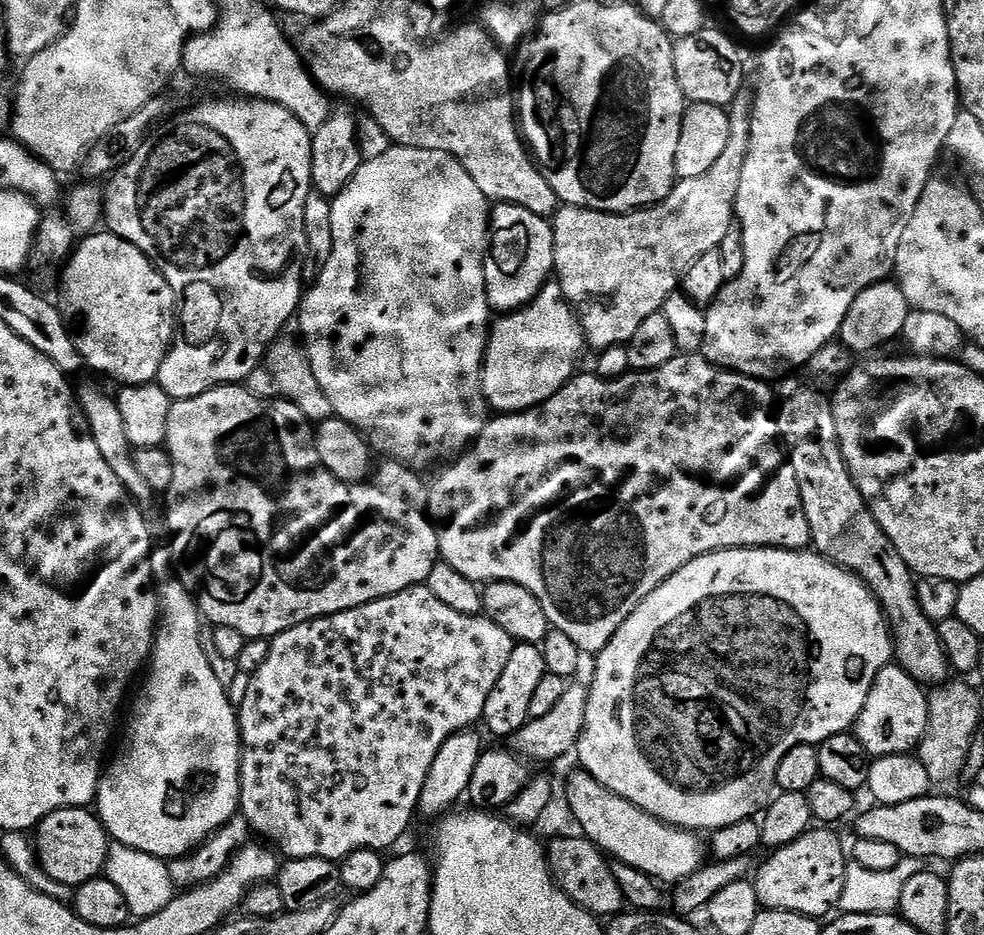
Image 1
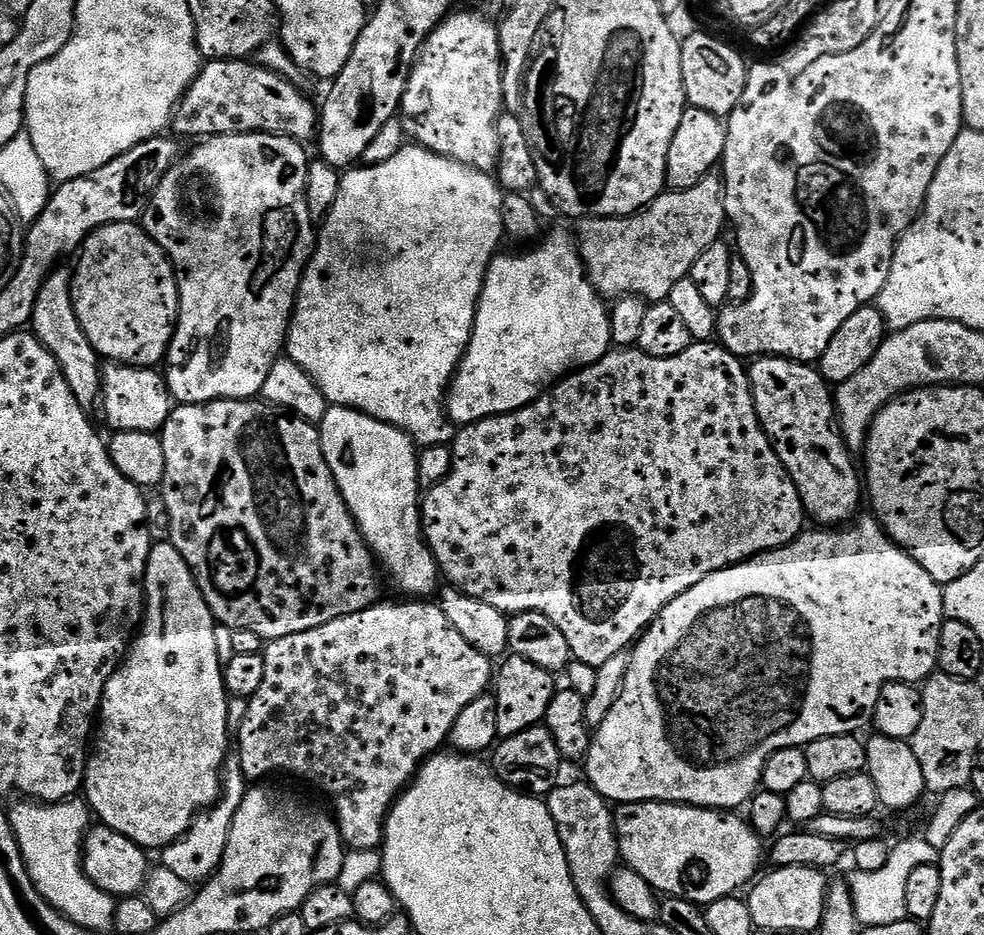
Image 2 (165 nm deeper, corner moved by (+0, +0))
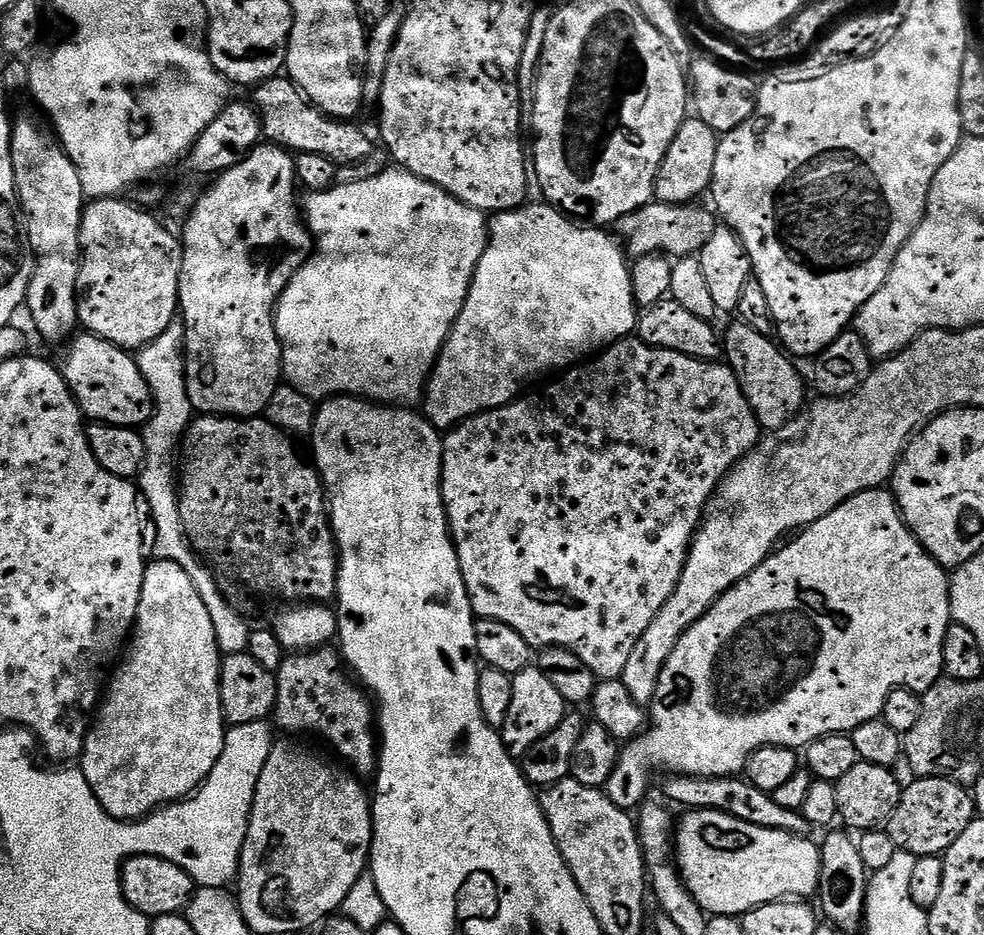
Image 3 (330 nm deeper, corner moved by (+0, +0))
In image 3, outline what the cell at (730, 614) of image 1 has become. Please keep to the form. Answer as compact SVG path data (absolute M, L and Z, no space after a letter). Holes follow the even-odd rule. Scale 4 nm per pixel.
M887 487L866 490L842 502L842 506L830 510L826 518L818 518L818 522L808 525L789 540L792 541L788 545L785 543L777 547L772 555L763 560L750 574L746 574L742 582L719 596L710 606L708 613L688 627L686 634L682 634L678 646L674 646L674 650L666 658L650 705L650 723L640 735L633 736L621 747L620 757L614 766L615 773L610 774L608 779L606 791L616 804L639 805L647 797L644 795L648 792L652 772L682 776L734 776L747 769L748 759L759 748L773 744L803 750L810 742L831 732L850 734L855 728L862 726L862 722L881 719L886 698L895 688L908 688L911 692L923 694L930 691L936 681L941 679L944 670L942 638L946 638L946 630L949 624L953 623L952 603L948 597L950 576L906 526L900 516L896 497Z

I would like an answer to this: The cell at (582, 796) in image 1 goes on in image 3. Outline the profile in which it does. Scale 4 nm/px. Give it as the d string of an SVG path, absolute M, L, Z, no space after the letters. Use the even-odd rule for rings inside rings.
M688 810L674 828L674 864L692 892L694 902L713 916L743 917L745 912L785 898L812 898L820 890L820 849L817 841L794 832L770 830L714 810Z

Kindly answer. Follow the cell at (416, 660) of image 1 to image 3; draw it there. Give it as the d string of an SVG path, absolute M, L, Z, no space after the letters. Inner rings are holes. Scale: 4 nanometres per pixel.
M335 647L313 648L310 652L297 652L285 655L280 669L275 672L276 706L274 721L277 729L285 728L285 733L309 732L312 736L321 736L342 759L343 763L357 777L371 777L378 763L378 725L374 715L374 704L369 693L342 667L342 657Z

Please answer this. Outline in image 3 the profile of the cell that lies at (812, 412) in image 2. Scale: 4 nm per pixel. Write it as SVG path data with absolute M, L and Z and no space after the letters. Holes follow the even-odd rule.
M735 322L722 332L722 356L746 394L761 429L784 428L805 407L804 380L772 336L763 336L749 324Z

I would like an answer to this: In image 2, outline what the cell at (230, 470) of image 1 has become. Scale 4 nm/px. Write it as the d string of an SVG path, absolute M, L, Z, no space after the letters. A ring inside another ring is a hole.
M260 398L212 400L208 404L176 404L158 435L162 450L166 450L166 474L162 493L164 492L164 508L168 511L168 528L172 531L170 543L190 566L209 610L223 627L250 630L266 642L271 642L290 634L302 634L302 630L326 626L326 622L334 622L334 618L358 614L381 599L381 569L334 482L334 474L322 454L320 429L317 425L300 416L293 416L282 408L276 408L273 404L266 404Z

